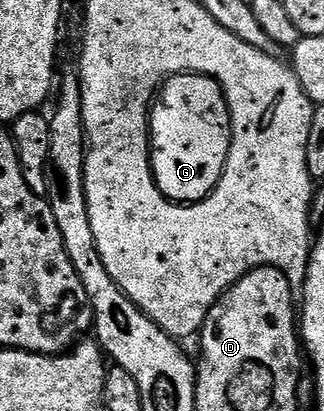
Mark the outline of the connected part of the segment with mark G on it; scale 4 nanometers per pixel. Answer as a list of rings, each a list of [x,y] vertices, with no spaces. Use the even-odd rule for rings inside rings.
[[[180,73],[165,80],[158,90],[158,100],[150,109],[150,152],[156,188],[167,200],[173,203],[205,201],[220,181],[231,142],[230,111],[224,92],[215,79],[203,77],[201,73]]]

